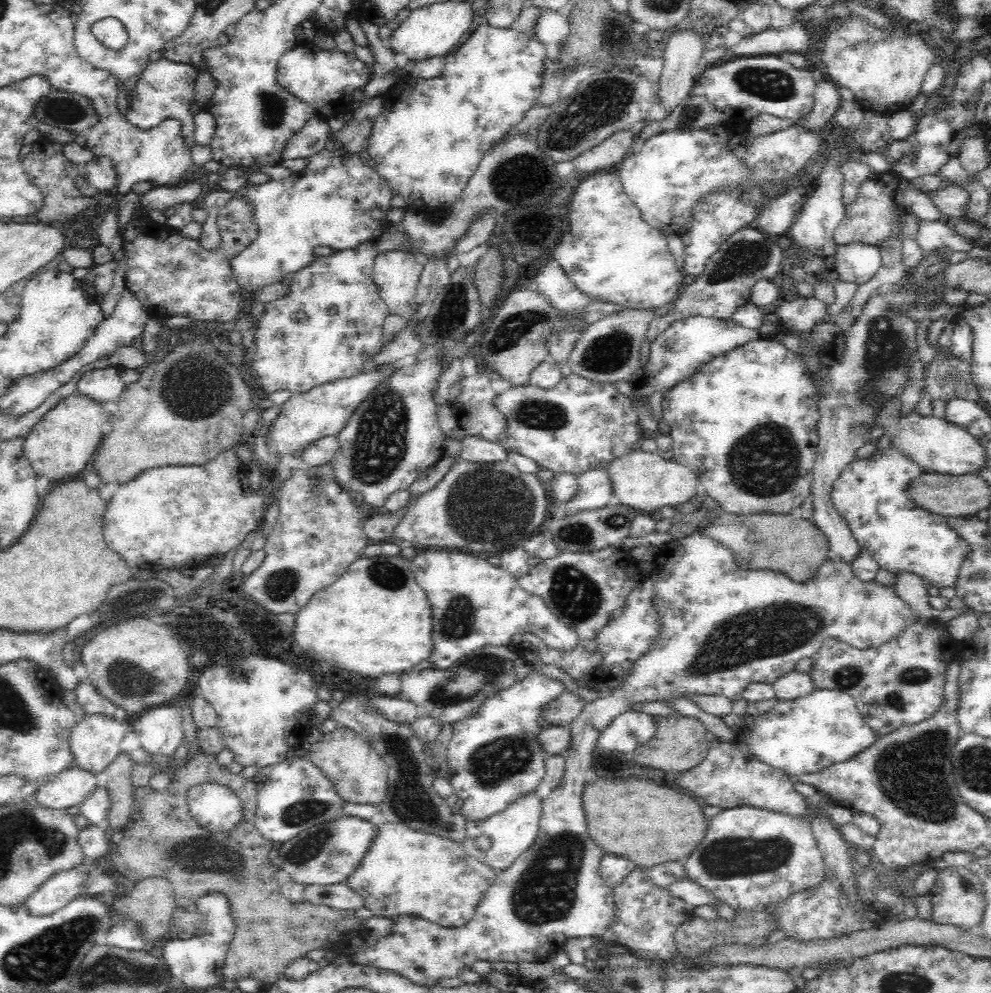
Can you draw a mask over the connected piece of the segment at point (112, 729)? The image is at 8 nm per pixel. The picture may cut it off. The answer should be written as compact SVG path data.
M85 715L69 736L75 766L94 775L105 772L121 753L119 744L127 732L130 732L129 721L120 724L107 716Z

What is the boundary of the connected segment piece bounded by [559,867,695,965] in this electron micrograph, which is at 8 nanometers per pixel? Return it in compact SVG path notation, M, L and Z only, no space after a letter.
M636 868L630 872L622 882L615 884L612 894L616 907L618 907L618 922L612 924L600 938L568 938L563 940L559 947L568 953L570 961L574 964L586 964L585 952L587 949L610 945L624 946L634 950L635 956L667 963L679 959L674 938L676 929L680 924L690 920L694 914L694 907L679 898L672 898L671 894L660 885L655 885L646 877L643 868Z

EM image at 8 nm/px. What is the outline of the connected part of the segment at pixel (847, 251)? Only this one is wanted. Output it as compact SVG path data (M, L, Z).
M856 242L839 246L834 268L840 275L840 280L864 284L873 278L880 265L879 247Z

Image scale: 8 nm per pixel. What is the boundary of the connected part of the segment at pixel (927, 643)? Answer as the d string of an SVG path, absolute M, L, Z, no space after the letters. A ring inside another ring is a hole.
M914 621L907 624L903 631L900 631L892 640L880 644L880 646L872 648L854 648L848 644L848 642L838 638L838 637L828 637L824 639L822 644L816 649L816 652L811 656L812 666L809 671L810 678L812 679L814 689L818 690L835 690L838 692L845 692L849 694L854 700L859 713L868 721L868 724L875 731L876 740L880 740L882 736L888 736L892 734L894 730L902 728L902 726L912 726L913 724L918 724L923 720L934 716L934 713L938 710L940 703L943 699L943 686L945 681L945 670L947 662L955 657L958 657L956 648L959 645L958 641L954 640L947 631L947 624L939 623L924 623L923 621Z

